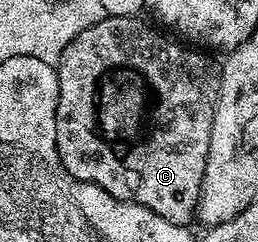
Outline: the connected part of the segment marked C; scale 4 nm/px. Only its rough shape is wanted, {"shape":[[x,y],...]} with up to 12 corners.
{"shape":[[106,16],[55,68],[75,179],[194,220],[218,66]]}

